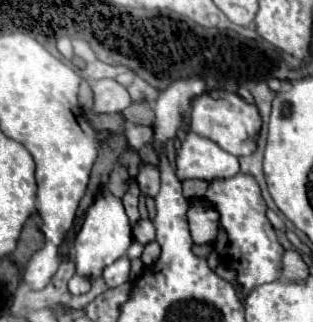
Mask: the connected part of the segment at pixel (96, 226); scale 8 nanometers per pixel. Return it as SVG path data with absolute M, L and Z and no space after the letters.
M101 193L97 197L97 201L89 207L85 221L83 221L83 225L75 237L75 245L73 245L75 273L79 277L89 277L89 279L101 277L103 269L107 265L111 265L113 261L117 261L119 257L123 257L131 243L133 243L131 225L129 225L129 219L125 215L121 199L117 199L111 193Z

